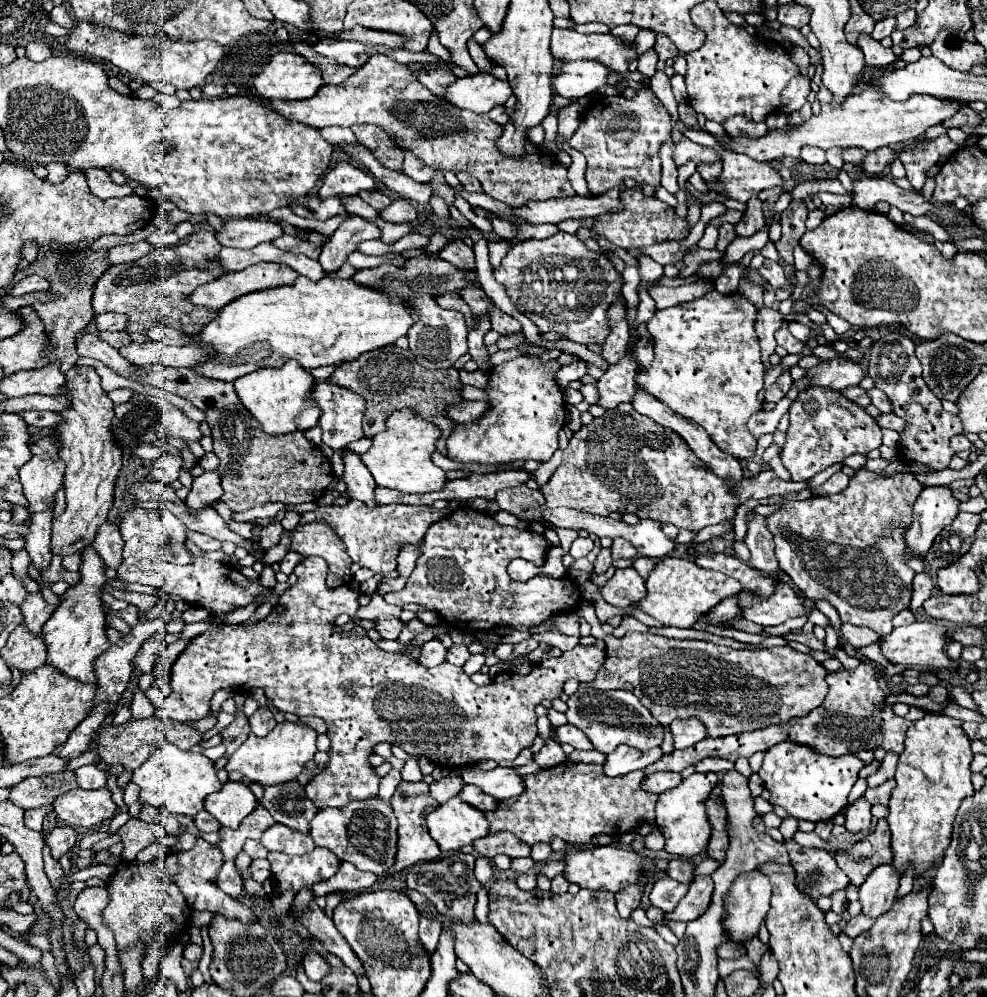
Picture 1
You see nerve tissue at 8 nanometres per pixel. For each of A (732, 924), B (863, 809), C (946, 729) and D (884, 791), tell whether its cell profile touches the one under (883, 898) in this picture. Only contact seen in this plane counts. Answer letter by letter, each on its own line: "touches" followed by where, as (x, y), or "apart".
A: apart
B: apart
C: touches (895, 868)
D: apart

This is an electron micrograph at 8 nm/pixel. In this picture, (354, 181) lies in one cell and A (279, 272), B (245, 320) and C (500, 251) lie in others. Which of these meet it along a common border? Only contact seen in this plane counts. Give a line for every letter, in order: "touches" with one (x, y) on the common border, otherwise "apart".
A: apart
B: apart
C: apart

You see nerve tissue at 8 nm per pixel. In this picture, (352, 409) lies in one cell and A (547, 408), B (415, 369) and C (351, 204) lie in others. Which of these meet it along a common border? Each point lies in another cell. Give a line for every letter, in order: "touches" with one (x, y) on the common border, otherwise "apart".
A: apart
B: touches (358, 394)
C: apart

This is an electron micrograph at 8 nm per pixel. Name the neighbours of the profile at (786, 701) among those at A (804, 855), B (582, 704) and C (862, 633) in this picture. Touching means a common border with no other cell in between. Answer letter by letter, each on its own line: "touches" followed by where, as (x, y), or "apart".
A: apart
B: touches (632, 694)
C: apart

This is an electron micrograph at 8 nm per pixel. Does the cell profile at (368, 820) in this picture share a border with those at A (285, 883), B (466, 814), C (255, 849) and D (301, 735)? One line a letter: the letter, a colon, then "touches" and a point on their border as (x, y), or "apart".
A: touches (331, 851)
B: apart
C: apart
D: apart

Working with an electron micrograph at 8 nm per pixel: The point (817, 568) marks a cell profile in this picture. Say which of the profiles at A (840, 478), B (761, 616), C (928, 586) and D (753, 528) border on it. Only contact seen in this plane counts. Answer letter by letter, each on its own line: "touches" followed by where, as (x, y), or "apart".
A: touches (834, 493)
B: touches (798, 592)
C: touches (911, 591)
D: touches (773, 543)

